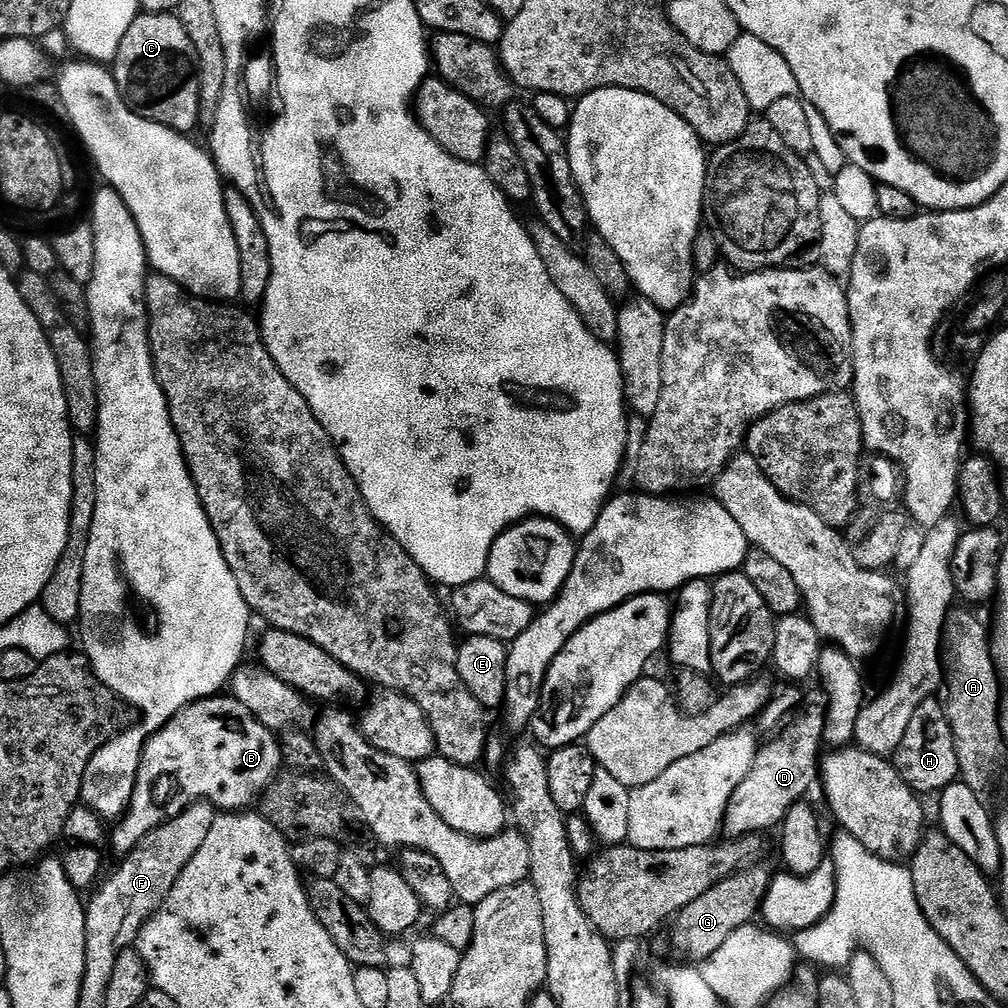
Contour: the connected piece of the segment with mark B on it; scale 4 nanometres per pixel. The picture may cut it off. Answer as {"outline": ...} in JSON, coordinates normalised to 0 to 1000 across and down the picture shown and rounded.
{"outline":[[[215,688],[205,694],[186,698],[168,718],[147,731],[127,802],[114,814],[115,822],[110,822],[109,841],[116,845],[116,850],[126,849],[135,842],[137,835],[141,835],[141,831],[145,831],[145,827],[172,813],[190,798],[201,796],[222,806],[245,803],[249,799],[246,797],[269,776],[278,758],[280,760],[279,735],[270,733],[274,733],[270,723],[254,714],[252,708],[248,708],[248,704],[244,704],[244,700],[229,688]]]}

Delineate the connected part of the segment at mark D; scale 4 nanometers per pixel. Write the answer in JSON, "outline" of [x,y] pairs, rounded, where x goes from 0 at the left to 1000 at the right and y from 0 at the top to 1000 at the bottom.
{"outline":[[[810,685],[795,693],[788,709],[765,731],[763,738],[753,739],[744,768],[736,772],[736,780],[728,784],[728,792],[718,805],[717,828],[722,831],[761,826],[761,821],[773,822],[784,800],[795,797],[812,774],[812,763],[817,738],[816,724],[820,688]]]}

